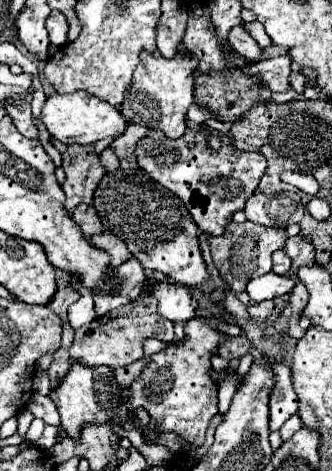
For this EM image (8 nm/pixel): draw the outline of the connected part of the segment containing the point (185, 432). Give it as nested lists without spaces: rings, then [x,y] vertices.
[[[195,316],[193,320],[185,322],[185,338],[179,344],[169,344],[161,352],[153,354],[141,376],[129,386],[133,404],[131,416],[135,420],[135,428],[141,426],[137,418],[139,408],[145,408],[151,416],[149,424],[145,428],[139,428],[143,438],[145,432],[149,436],[175,432],[189,444],[205,442],[209,420],[217,414],[217,384],[209,376],[211,356],[217,354],[225,338],[227,336],[215,324],[209,324],[203,316]]]

